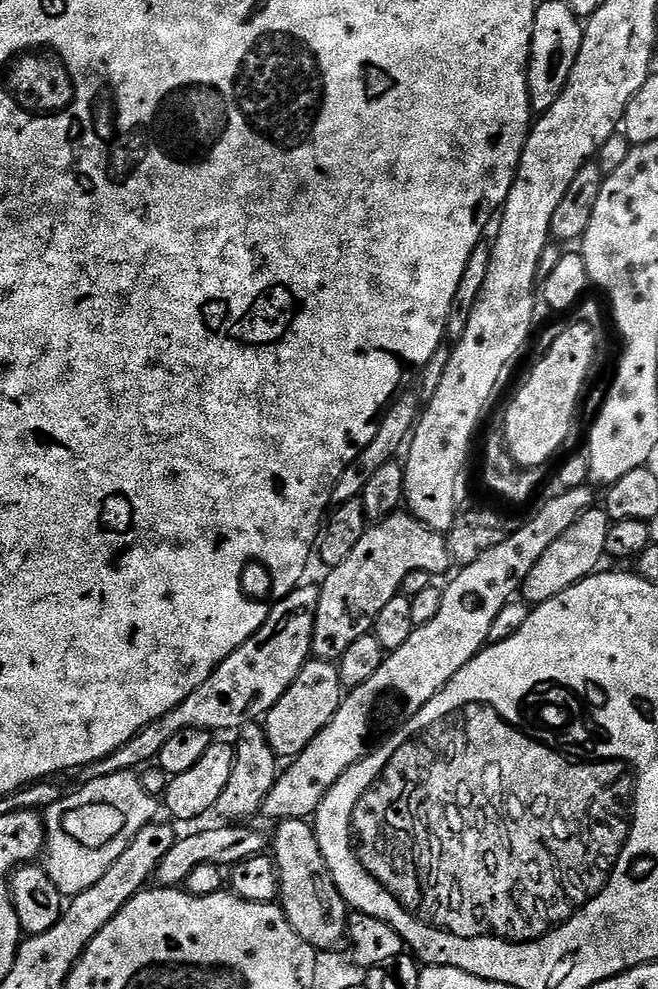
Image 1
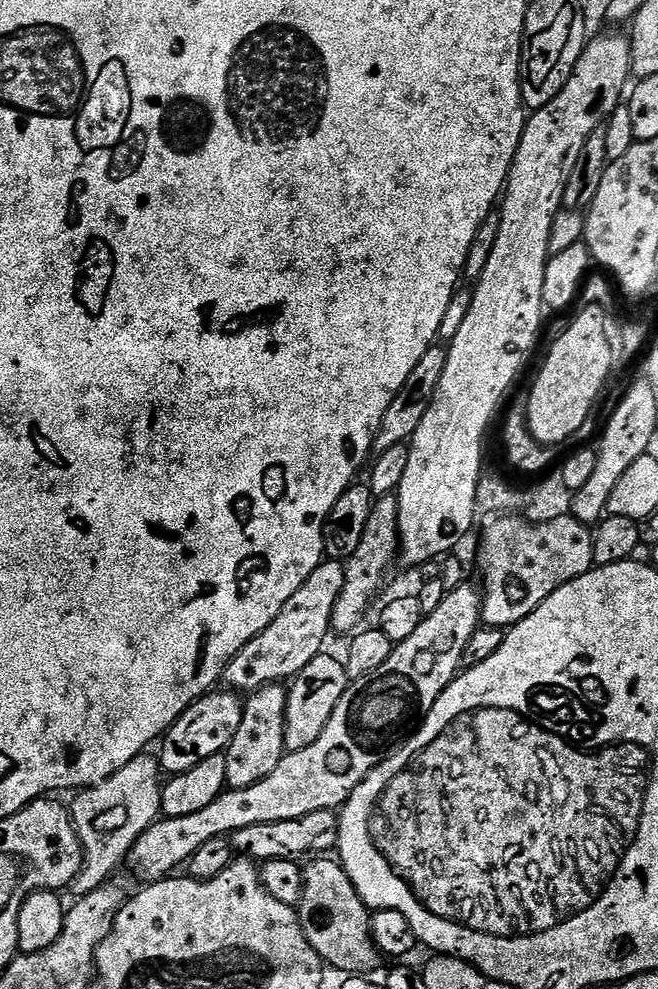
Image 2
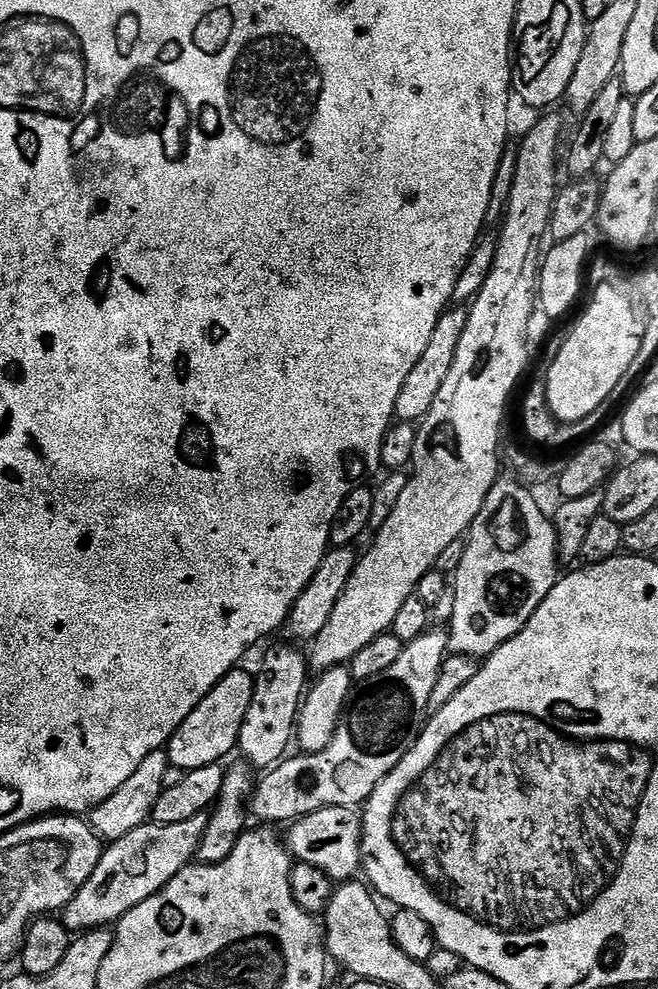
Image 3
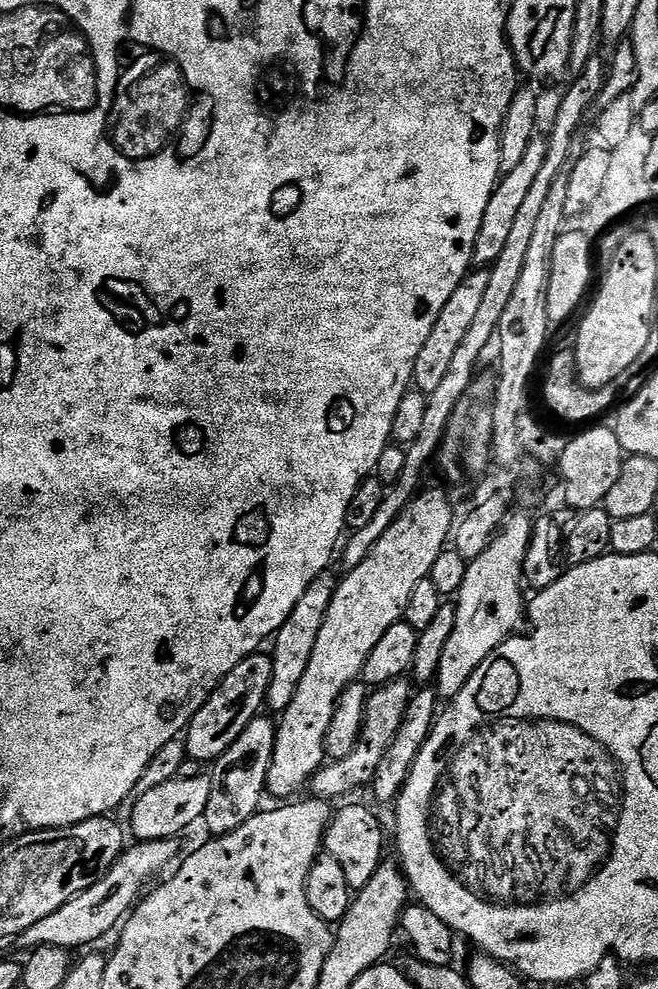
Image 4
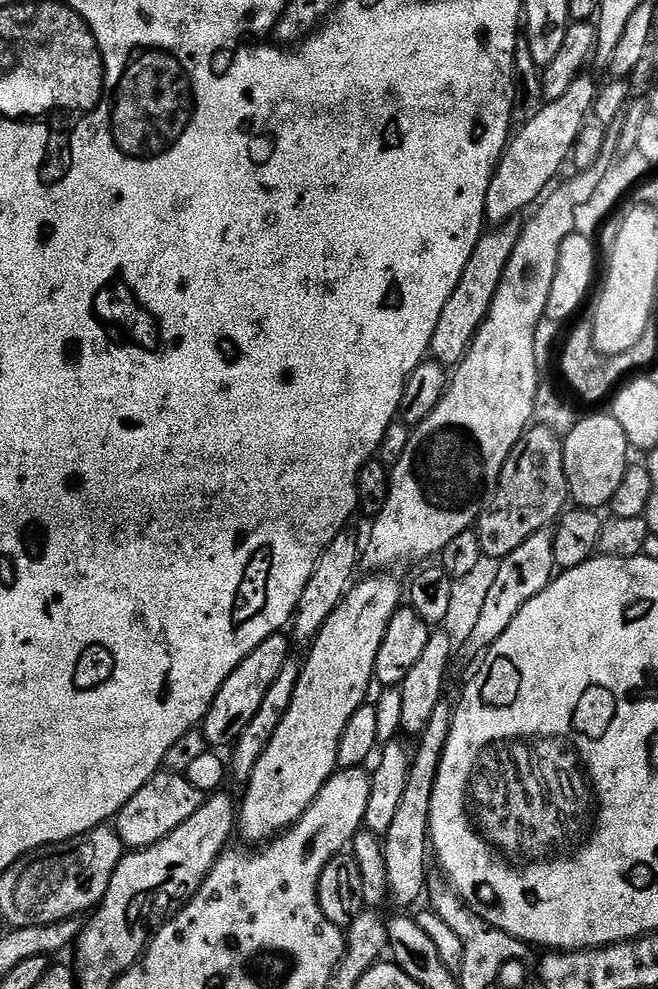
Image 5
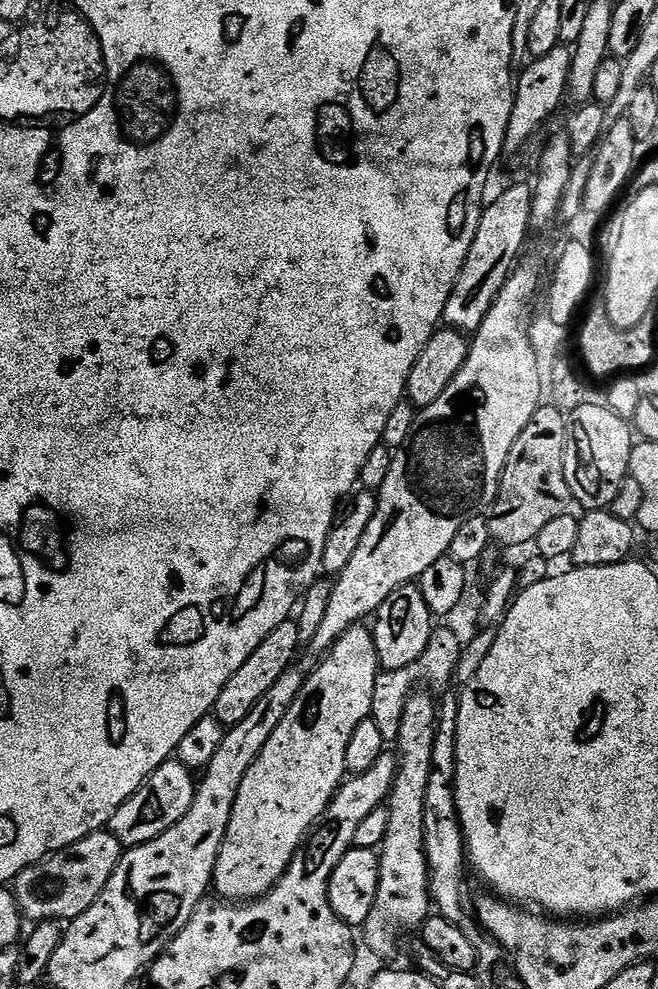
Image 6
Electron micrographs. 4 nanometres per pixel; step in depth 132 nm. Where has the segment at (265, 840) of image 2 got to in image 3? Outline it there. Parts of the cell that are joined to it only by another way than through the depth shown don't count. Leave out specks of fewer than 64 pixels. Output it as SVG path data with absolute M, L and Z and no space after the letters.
M330 806L295 821L286 835L286 847L301 864L318 866L333 882L348 882L362 868L360 847L364 822L356 808Z

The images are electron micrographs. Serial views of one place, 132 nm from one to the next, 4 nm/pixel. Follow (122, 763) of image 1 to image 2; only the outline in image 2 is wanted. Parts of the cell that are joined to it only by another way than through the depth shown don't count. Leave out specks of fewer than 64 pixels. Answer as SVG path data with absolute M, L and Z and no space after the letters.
M323 559L320 565L302 582L298 594L282 606L278 618L262 630L233 658L224 670L223 683L240 694L251 694L268 684L291 681L316 656L325 651L324 639L332 632L334 602L342 594L342 582L346 582L344 564L338 560Z

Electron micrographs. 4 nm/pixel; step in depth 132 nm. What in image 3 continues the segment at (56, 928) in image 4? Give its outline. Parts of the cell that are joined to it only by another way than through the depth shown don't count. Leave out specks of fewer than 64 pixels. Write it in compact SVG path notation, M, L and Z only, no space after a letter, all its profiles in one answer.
M208 812L194 814L194 818L186 818L186 822L174 822L173 824L157 824L149 822L130 830L122 838L111 841L101 851L98 866L94 866L94 874L78 890L78 894L62 910L62 919L73 934L91 932L93 928L108 928L115 925L134 906L146 902L158 890L162 890L184 868L196 860L196 851L202 842L202 834L206 834L208 825Z

